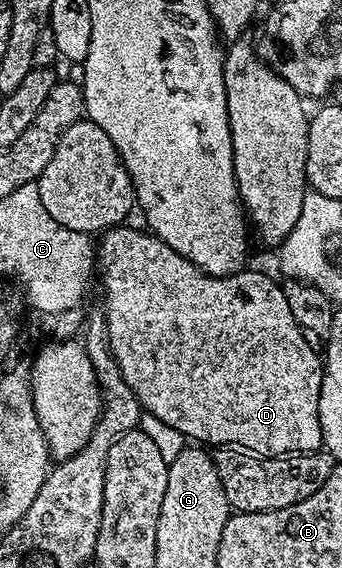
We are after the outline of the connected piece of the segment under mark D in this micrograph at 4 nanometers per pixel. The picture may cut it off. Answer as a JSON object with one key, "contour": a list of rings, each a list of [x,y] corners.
{"contour":[[[123,223],[115,225],[112,229],[107,229],[101,234],[100,240],[96,245],[96,265],[100,270],[100,277],[102,273],[102,289],[106,292],[106,306],[104,312],[106,314],[106,335],[110,343],[110,351],[114,354],[116,363],[119,369],[122,370],[122,377],[128,383],[128,387],[136,395],[136,399],[142,405],[143,410],[149,416],[160,419],[164,423],[168,423],[168,427],[176,427],[176,431],[180,431],[183,437],[189,439],[194,443],[205,443],[210,447],[241,447],[243,450],[249,451],[255,455],[269,455],[272,457],[282,457],[283,455],[301,455],[304,453],[312,453],[323,448],[322,435],[320,427],[320,389],[323,373],[323,358],[320,356],[319,350],[314,350],[306,340],[307,334],[304,332],[301,325],[296,323],[296,319],[292,319],[292,311],[288,307],[288,299],[284,299],[284,291],[279,282],[274,282],[272,278],[265,277],[262,273],[246,273],[247,271],[239,271],[232,273],[228,277],[213,277],[211,273],[204,272],[200,267],[196,267],[184,255],[180,255],[176,251],[172,251],[172,247],[168,247],[168,243],[164,243],[159,237],[154,236],[149,231],[143,231],[141,228],[129,229],[129,224]]]}

